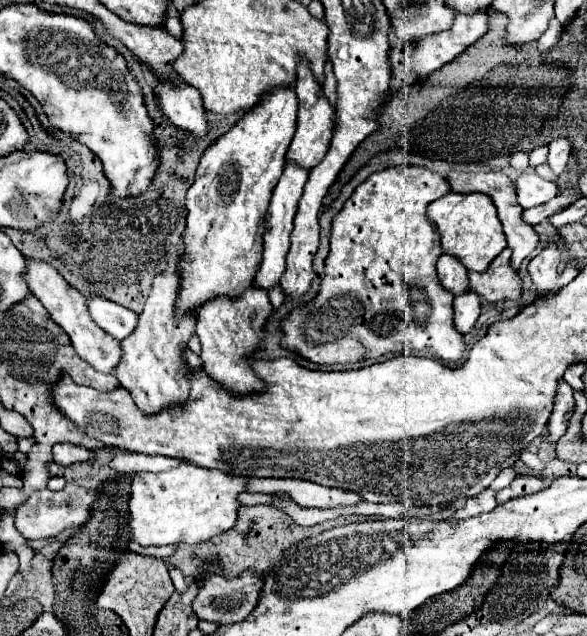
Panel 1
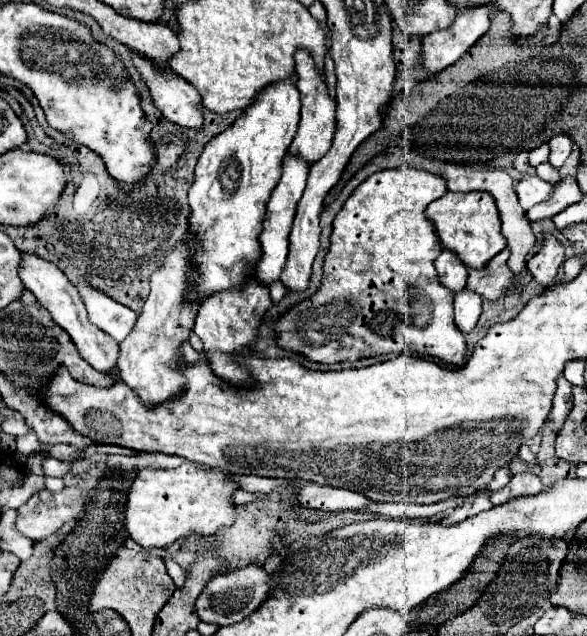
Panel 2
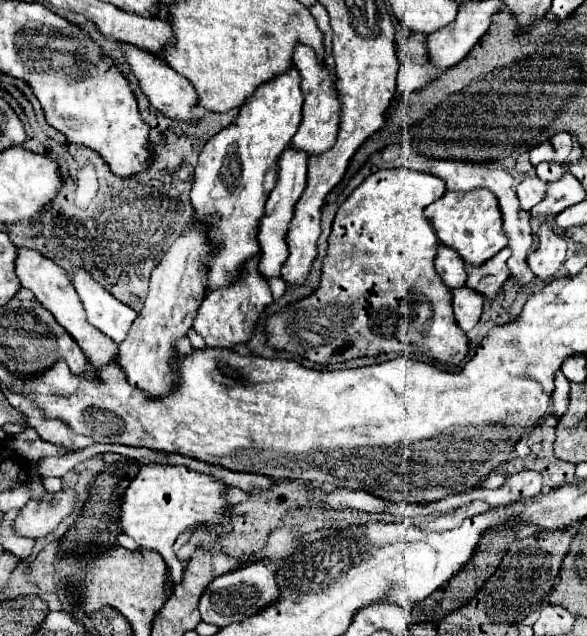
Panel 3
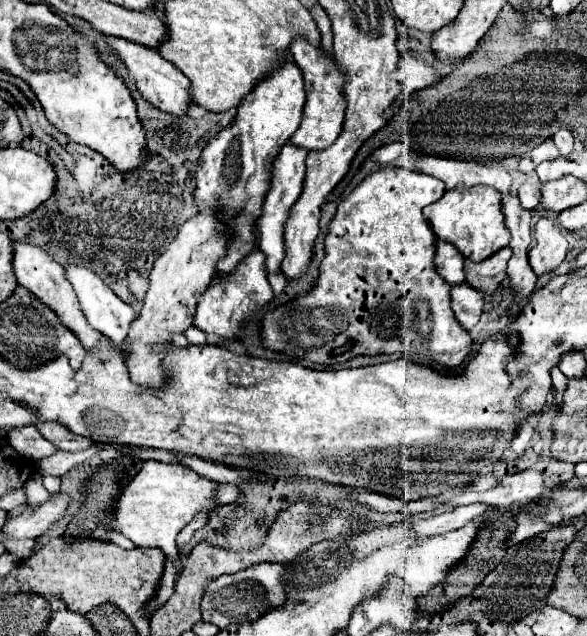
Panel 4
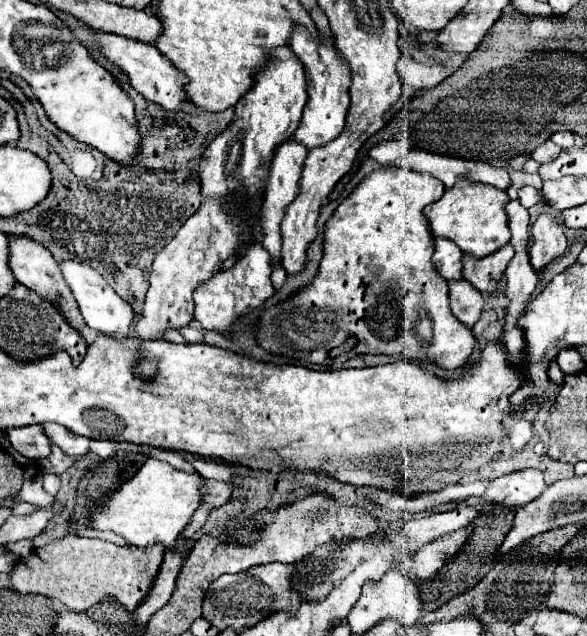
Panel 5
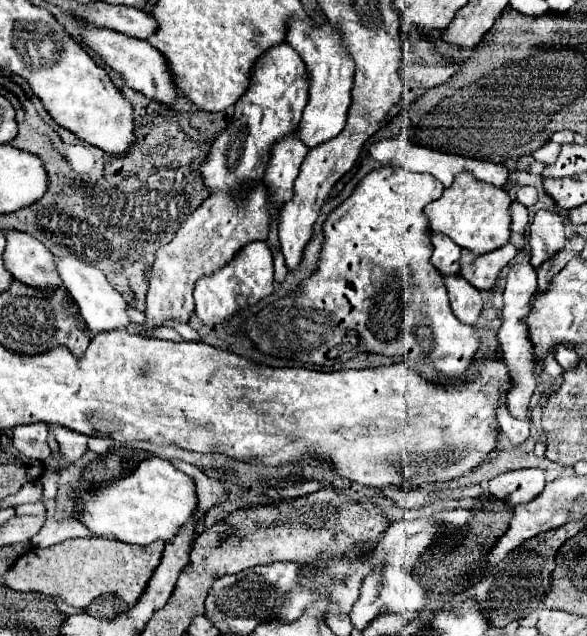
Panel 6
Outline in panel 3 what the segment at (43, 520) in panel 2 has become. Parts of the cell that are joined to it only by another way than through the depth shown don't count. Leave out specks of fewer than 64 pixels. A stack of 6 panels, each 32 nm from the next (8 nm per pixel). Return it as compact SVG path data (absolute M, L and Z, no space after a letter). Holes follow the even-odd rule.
M62 490L56 494L46 494L40 502L28 502L18 518L14 520L12 530L24 538L42 538L50 534L66 516L72 514L76 496L72 490Z

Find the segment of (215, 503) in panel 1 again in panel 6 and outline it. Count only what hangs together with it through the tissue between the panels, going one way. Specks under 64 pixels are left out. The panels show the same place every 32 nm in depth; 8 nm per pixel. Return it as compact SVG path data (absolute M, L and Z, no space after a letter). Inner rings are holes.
M152 456L142 460L136 470L124 478L114 478L102 484L74 480L70 484L70 502L80 508L78 512L72 512L72 516L94 536L112 534L122 542L146 546L154 540L168 542L194 512L198 498L194 480L188 474L180 472L168 460Z

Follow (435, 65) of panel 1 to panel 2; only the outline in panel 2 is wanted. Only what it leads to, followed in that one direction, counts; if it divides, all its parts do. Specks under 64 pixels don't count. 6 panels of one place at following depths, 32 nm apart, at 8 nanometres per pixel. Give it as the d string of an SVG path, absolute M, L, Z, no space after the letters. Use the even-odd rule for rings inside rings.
M488 2L486 6L472 6L466 10L458 10L452 26L448 26L446 30L438 30L434 34L428 34L422 40L422 66L430 72L440 72L440 70L452 66L454 62L458 62L478 42L478 38L482 38L488 32L492 10L496 10L494 2Z

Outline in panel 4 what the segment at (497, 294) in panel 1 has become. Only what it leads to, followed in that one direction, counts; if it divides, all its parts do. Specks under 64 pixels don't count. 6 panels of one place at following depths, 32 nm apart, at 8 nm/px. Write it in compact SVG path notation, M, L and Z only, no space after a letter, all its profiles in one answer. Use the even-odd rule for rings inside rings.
M506 246L498 250L498 254L492 254L486 258L486 262L464 262L464 274L466 282L486 294L492 294L498 284L506 278L506 264L512 256L512 250Z

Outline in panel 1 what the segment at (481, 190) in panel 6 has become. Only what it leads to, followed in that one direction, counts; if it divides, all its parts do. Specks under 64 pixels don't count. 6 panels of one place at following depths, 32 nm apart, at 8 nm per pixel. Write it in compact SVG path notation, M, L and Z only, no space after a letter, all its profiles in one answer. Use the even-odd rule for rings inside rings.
M450 192L434 200L428 206L426 214L440 232L442 250L446 254L456 256L468 270L476 270L476 272L486 270L488 264L506 248L506 236L502 234L502 224L498 222L494 204L490 202L490 198L486 198L486 194Z

